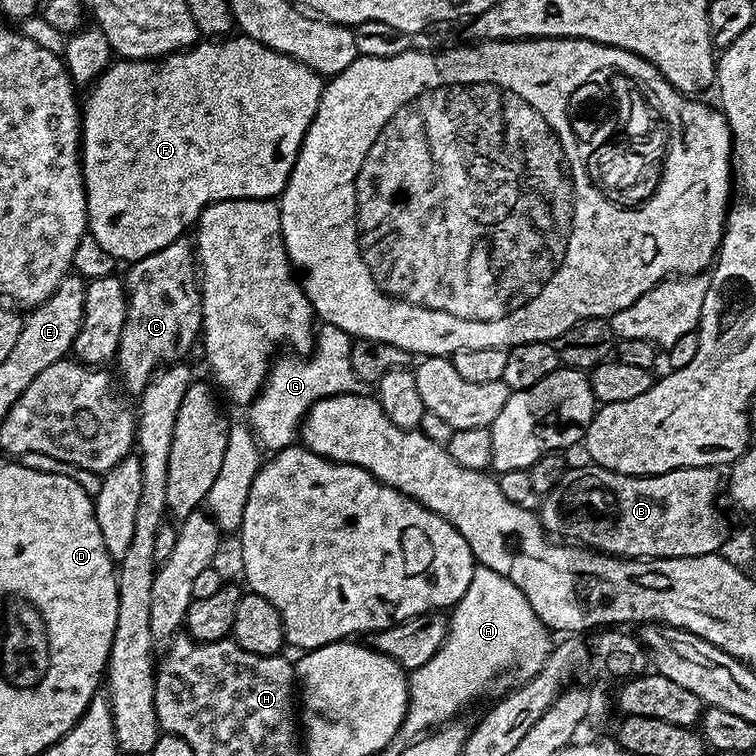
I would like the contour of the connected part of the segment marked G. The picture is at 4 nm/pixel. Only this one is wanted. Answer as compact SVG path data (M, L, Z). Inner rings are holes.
M324 324L321 329L315 337L314 351L311 354L287 354L282 360L277 359L273 363L259 396L250 405L250 427L265 449L293 447L300 425L304 423L304 416L314 406L314 402L327 396L365 391L366 386L356 377L354 366L350 362L353 337L347 336L333 324Z

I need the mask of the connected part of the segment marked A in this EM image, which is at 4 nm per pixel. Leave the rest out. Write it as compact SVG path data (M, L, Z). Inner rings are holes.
M477 567L474 578L470 578L470 586L466 586L466 594L451 609L448 616L448 637L444 645L426 662L426 666L411 669L408 677L408 709L398 733L399 739L411 742L449 722L455 721L456 716L467 704L475 702L479 696L484 696L496 683L500 676L509 676L512 682L525 682L542 670L546 658L552 653L554 640L549 628L534 614L534 606L526 602L526 594L510 582L510 578L502 578L502 574L494 574L494 570Z

